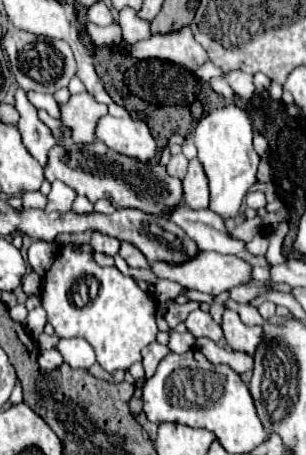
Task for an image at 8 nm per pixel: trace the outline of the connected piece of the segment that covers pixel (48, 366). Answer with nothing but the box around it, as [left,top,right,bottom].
[37,349,63,371]

